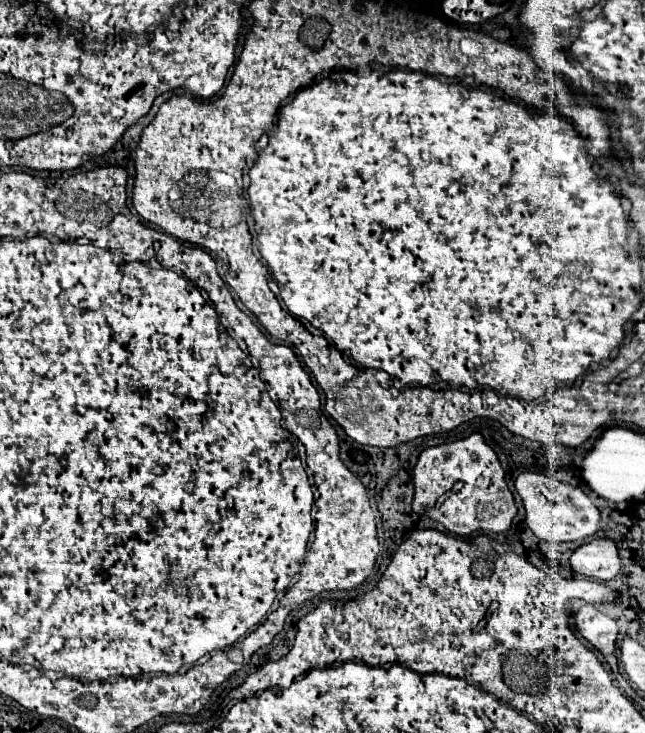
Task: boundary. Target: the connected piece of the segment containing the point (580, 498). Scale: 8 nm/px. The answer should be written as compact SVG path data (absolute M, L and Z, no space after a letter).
M522 472L514 482L526 510L526 524L536 538L546 542L576 542L594 536L600 522L600 512L592 500L580 490L558 482L552 476L538 472Z

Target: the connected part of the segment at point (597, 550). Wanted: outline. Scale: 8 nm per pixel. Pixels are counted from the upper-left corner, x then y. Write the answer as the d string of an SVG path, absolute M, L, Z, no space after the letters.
M600 538L582 544L570 556L570 566L576 574L582 574L598 582L608 582L616 574L620 574L620 556L612 540Z

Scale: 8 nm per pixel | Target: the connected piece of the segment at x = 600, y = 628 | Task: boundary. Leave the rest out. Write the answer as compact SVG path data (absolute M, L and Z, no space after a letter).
M586 604L576 614L576 628L582 634L582 638L586 638L604 656L614 656L618 636L616 620Z

